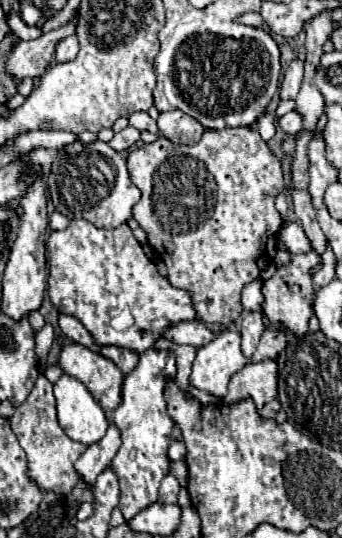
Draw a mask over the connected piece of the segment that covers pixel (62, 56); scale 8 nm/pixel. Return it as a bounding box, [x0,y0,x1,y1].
[55,35,79,63]

